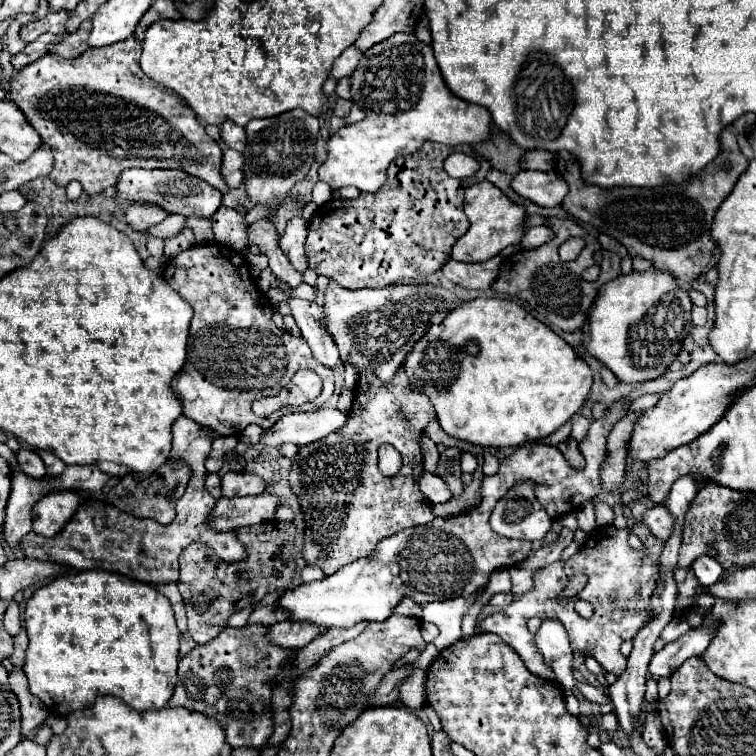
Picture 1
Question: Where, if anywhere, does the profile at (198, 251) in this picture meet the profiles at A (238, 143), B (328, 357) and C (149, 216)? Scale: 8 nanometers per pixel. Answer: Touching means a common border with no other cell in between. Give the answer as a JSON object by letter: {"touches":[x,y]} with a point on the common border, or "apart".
{"A":"apart","B":{"touches":[313,354]},"C":"apart"}

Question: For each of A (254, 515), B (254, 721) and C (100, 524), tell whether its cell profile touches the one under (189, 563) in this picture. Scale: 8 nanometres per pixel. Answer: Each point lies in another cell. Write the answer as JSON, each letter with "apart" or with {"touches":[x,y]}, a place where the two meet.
{"A":{"touches":[256,524]},"B":{"touches":[213,638]},"C":{"touches":[214,552]}}

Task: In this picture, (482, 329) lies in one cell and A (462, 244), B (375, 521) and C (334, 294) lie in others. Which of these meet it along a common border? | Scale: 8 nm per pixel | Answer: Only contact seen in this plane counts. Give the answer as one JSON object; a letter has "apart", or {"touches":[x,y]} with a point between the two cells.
{"A":"apart","B":{"touches":[419,390]},"C":{"touches":[427,330]}}

